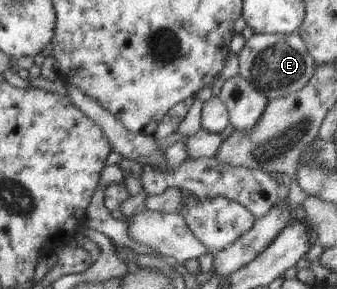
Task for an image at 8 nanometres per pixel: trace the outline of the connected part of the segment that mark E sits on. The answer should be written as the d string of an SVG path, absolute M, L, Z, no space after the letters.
M255 32L240 50L238 58L238 75L269 100L303 88L312 78L317 66L298 33Z

